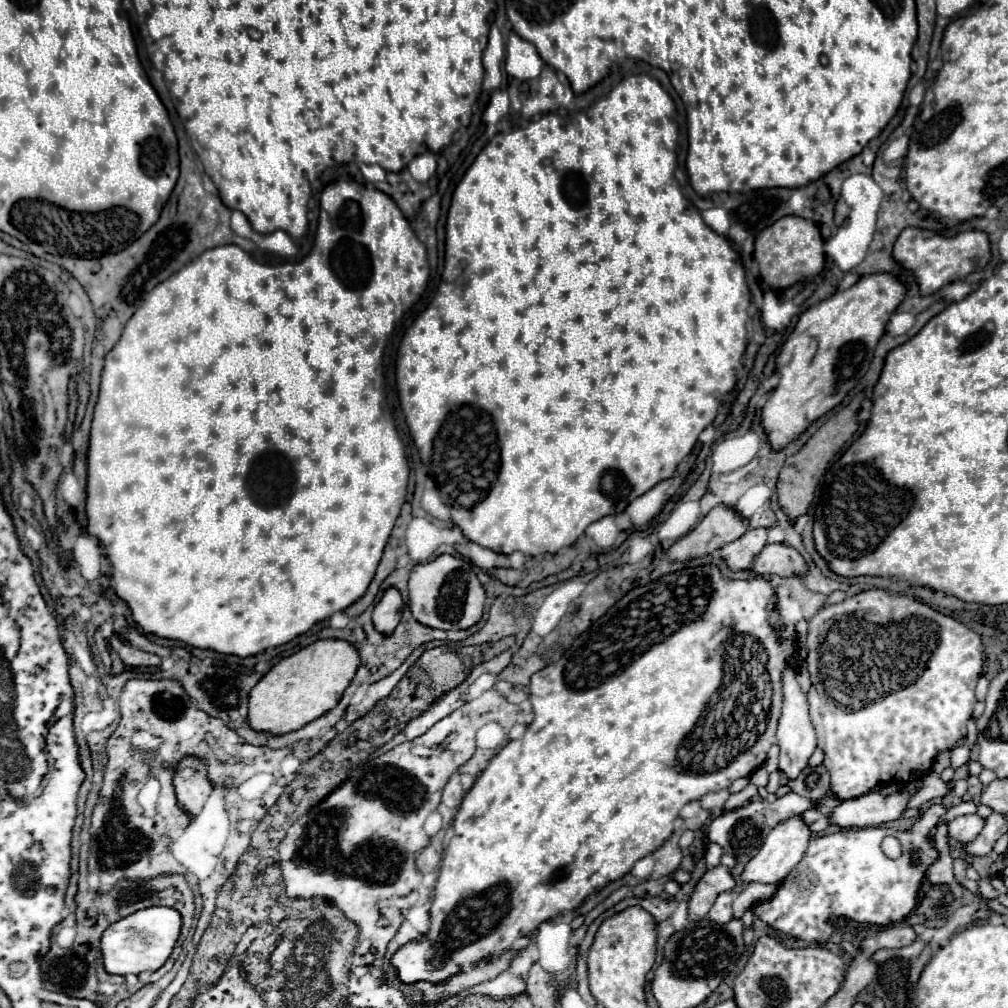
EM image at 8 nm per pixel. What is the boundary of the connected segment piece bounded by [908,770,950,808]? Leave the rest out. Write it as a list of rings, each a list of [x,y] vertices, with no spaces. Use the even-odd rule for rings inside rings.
[[[930,770],[928,774],[922,776],[922,788],[912,796],[912,800],[908,802],[910,808],[920,808],[922,804],[934,800],[934,798],[942,798],[950,792],[950,786],[946,782],[942,782],[940,774],[936,774],[934,770]]]

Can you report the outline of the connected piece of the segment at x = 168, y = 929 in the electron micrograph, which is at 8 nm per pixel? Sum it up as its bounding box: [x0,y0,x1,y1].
[102,906,182,976]

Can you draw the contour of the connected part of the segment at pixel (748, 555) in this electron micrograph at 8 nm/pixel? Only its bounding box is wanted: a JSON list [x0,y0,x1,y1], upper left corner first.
[718,528,768,570]

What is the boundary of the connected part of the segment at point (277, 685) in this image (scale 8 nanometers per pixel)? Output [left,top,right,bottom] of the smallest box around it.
[248,640,358,736]

